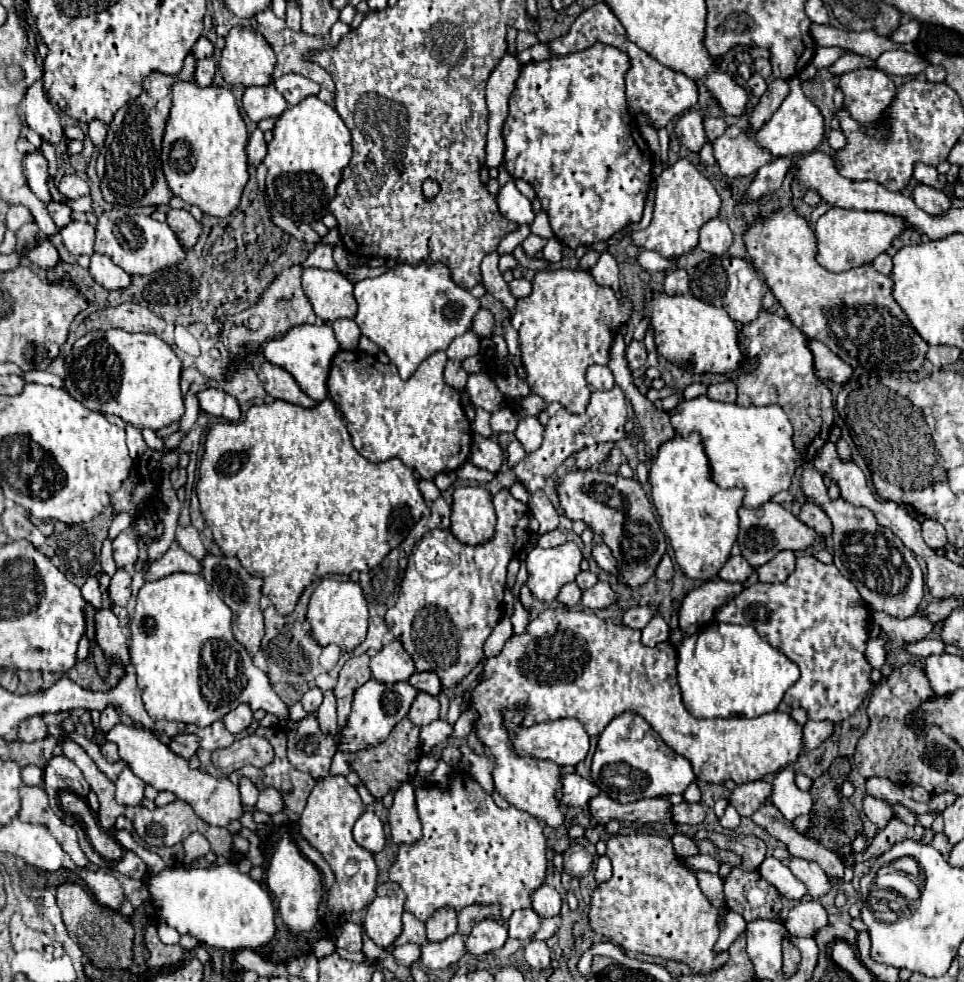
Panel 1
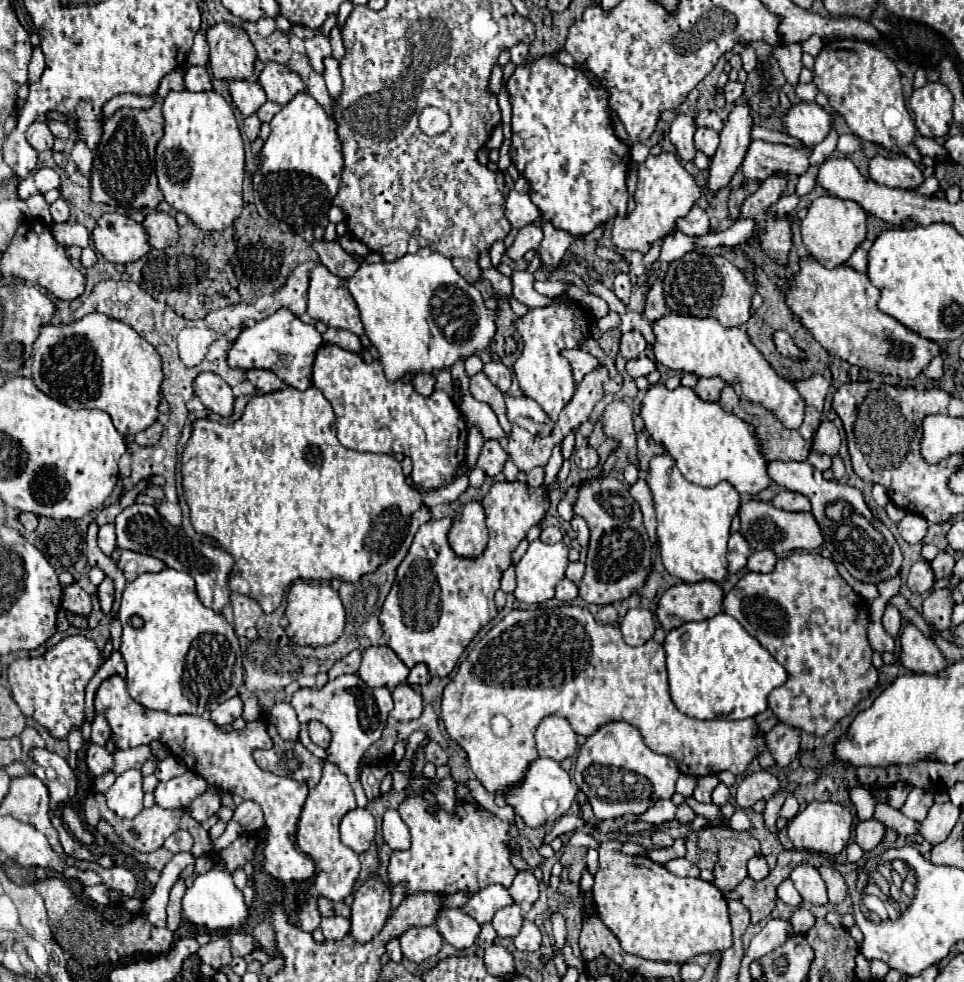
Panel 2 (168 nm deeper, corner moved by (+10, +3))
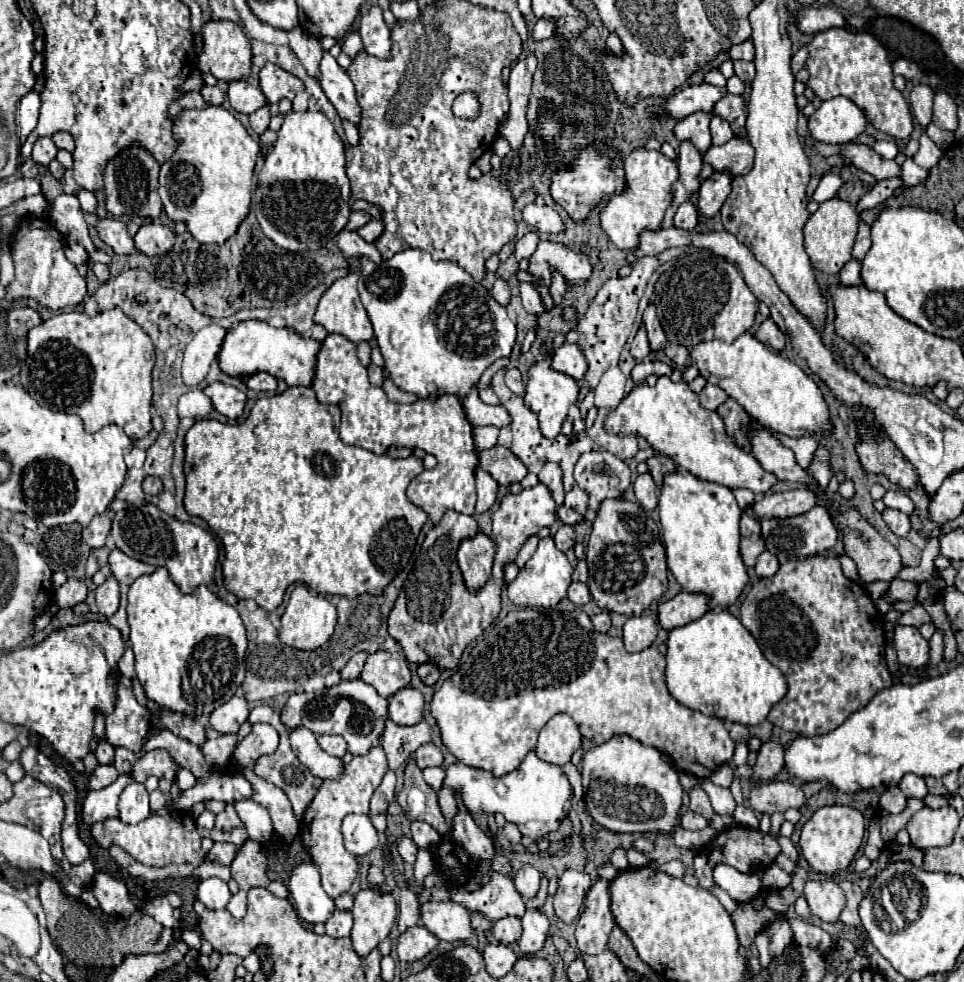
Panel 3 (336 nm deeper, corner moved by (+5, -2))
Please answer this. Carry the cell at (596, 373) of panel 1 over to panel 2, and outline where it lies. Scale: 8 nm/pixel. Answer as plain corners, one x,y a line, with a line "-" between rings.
578,348
562,350
562,356
570,362
576,382
580,382
580,378
584,378
584,374
588,374
588,370
594,370
598,366
598,360
592,354
588,354
584,350
578,350

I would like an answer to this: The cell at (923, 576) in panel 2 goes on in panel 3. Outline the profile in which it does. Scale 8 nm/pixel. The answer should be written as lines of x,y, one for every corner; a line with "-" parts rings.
893,579
891,581
891,587
885,595
885,599
889,603
893,601
913,601
919,593
919,585
917,583
909,583
909,581
899,581
899,579

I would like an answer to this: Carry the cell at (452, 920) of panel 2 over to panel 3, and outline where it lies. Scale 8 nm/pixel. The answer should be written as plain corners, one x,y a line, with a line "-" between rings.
453,901
421,905
421,923
441,941
467,941
473,935
469,911

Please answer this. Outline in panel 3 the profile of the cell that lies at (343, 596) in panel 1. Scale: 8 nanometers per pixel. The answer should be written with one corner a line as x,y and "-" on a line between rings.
297,585
289,597
287,609
281,617
281,629
279,629
279,639
295,649
303,649
303,651
313,651
321,645
325,645
329,641
329,637
333,635
333,629
337,625
337,609
335,605
319,593
309,591
303,585

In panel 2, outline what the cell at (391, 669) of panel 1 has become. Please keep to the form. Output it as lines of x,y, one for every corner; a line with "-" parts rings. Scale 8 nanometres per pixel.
370,646
362,654
358,676
370,686
394,688
408,678
410,668
396,656
390,646

